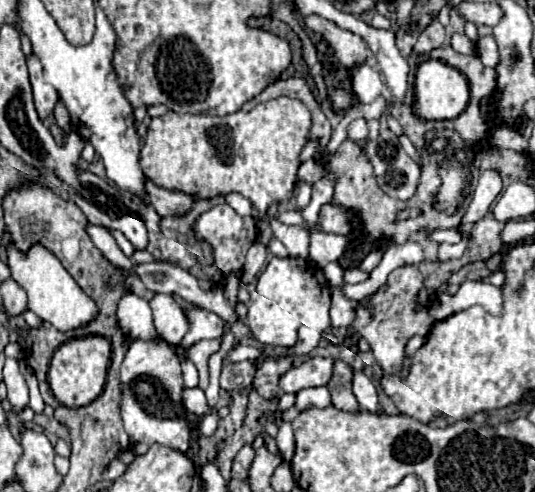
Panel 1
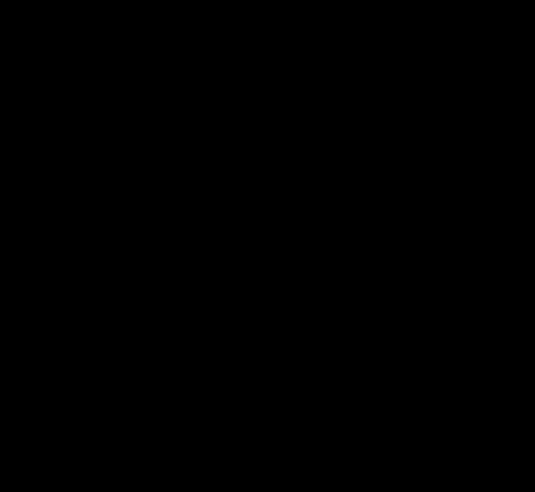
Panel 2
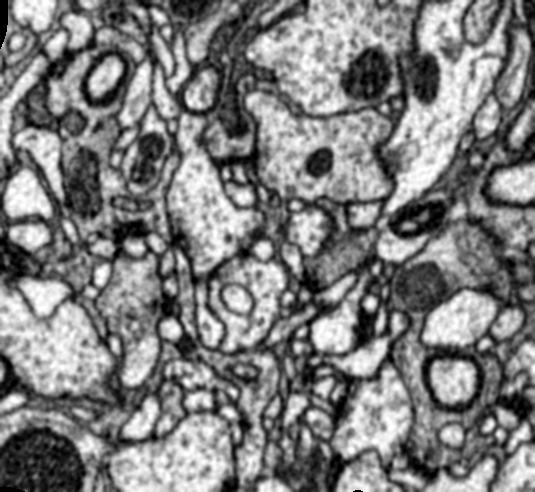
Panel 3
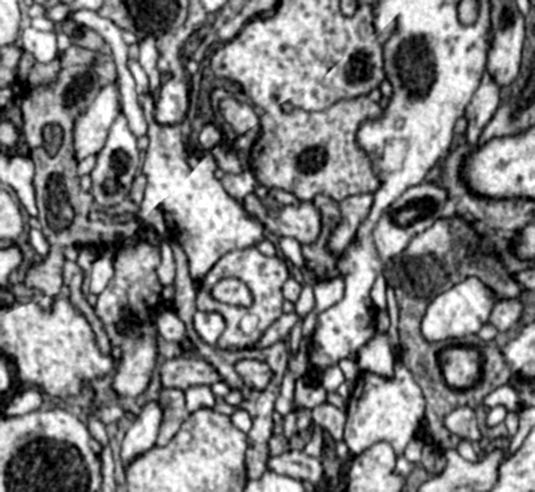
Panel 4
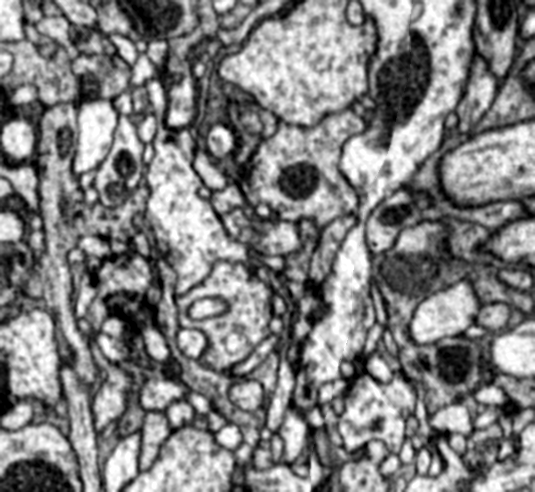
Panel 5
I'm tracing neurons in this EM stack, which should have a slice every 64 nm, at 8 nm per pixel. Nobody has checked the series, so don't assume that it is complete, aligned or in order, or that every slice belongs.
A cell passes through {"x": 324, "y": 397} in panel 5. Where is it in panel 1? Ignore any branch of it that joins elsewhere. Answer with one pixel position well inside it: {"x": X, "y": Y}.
{"x": 200, "y": 353}

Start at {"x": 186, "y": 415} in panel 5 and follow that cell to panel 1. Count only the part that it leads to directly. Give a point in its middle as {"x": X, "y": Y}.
{"x": 318, "y": 398}

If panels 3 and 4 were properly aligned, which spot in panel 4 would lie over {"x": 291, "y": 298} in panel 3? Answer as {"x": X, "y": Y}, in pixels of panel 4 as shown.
{"x": 293, "y": 291}

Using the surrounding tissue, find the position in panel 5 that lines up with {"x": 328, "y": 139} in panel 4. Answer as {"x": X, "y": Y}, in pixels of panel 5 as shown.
{"x": 315, "y": 157}

